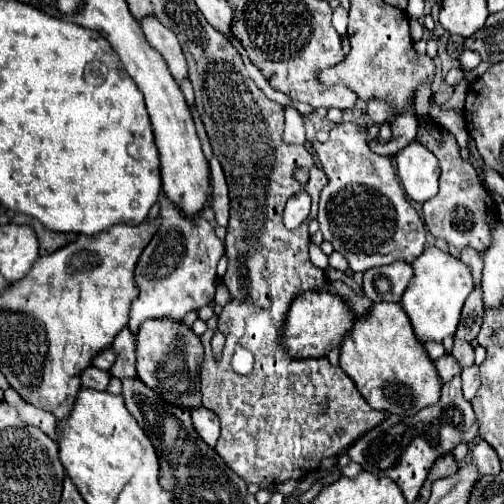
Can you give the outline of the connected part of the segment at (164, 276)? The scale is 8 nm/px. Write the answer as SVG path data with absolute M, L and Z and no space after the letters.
M164 196L160 198L160 216L162 224L140 254L134 270L138 296L132 302L128 322L134 338L144 320L182 320L190 310L208 306L216 290L216 264L224 256L222 242L216 238L214 228L204 218L186 220L180 210L176 210L176 206L172 206L172 202Z

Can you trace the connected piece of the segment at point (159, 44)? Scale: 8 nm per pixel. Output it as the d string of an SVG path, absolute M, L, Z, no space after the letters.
M152 16L142 18L140 24L142 24L142 32L144 32L146 40L150 42L150 46L154 46L164 56L174 80L182 82L182 78L188 74L188 64L186 64L186 58L178 44L178 38L172 34L172 30L162 26Z

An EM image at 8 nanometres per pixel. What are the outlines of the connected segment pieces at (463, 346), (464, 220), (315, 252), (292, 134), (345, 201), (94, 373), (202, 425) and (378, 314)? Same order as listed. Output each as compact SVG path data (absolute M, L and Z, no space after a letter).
M454 336L452 354L454 354L454 358L458 358L458 362L460 362L462 368L474 364L474 348L472 348L472 344L470 342L464 342L464 340L456 338L456 336Z
M426 124L422 130L418 130L414 140L436 154L440 162L440 190L430 202L424 204L426 228L456 250L472 246L474 250L484 252L490 242L490 226L496 218L496 202L492 200L490 192L478 182L472 164L462 158L456 138L440 124Z
M310 246L310 260L312 260L312 264L314 266L318 266L318 268L322 268L322 270L326 270L328 268L328 256L318 248L318 246Z
M284 106L284 118L286 118L284 142L304 144L306 142L306 132L304 132L304 118L300 116L300 112L292 106Z
M336 124L330 130L328 142L314 142L312 148L318 154L322 170L328 174L328 184L320 194L320 230L324 240L348 260L354 272L366 272L368 268L396 260L412 262L424 252L424 222L408 202L390 158L378 156L368 148L368 138L360 124Z
M86 368L82 374L82 386L92 388L92 390L106 390L110 382L110 372L104 372L100 368Z
M200 406L198 410L192 412L192 424L194 424L194 430L198 432L198 436L210 448L214 448L218 442L218 434L220 434L220 422L218 422L216 414L212 414L204 406Z
M374 304L366 318L356 318L352 332L342 342L340 368L352 378L360 396L374 408L398 416L418 414L440 400L442 380L438 370L416 338L400 304Z

